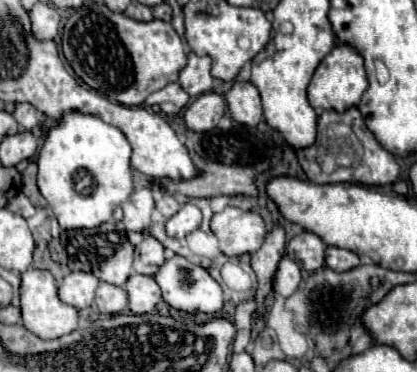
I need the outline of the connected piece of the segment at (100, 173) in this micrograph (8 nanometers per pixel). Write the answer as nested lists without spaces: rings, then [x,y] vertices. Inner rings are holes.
[[[69,112],[63,114],[61,120],[53,128],[49,128],[47,138],[39,150],[37,156],[37,186],[47,200],[49,208],[53,210],[59,226],[63,230],[75,230],[75,228],[95,228],[107,220],[111,220],[113,210],[125,202],[133,192],[133,168],[131,168],[131,144],[127,142],[125,134],[99,120],[91,114],[81,112]]]

